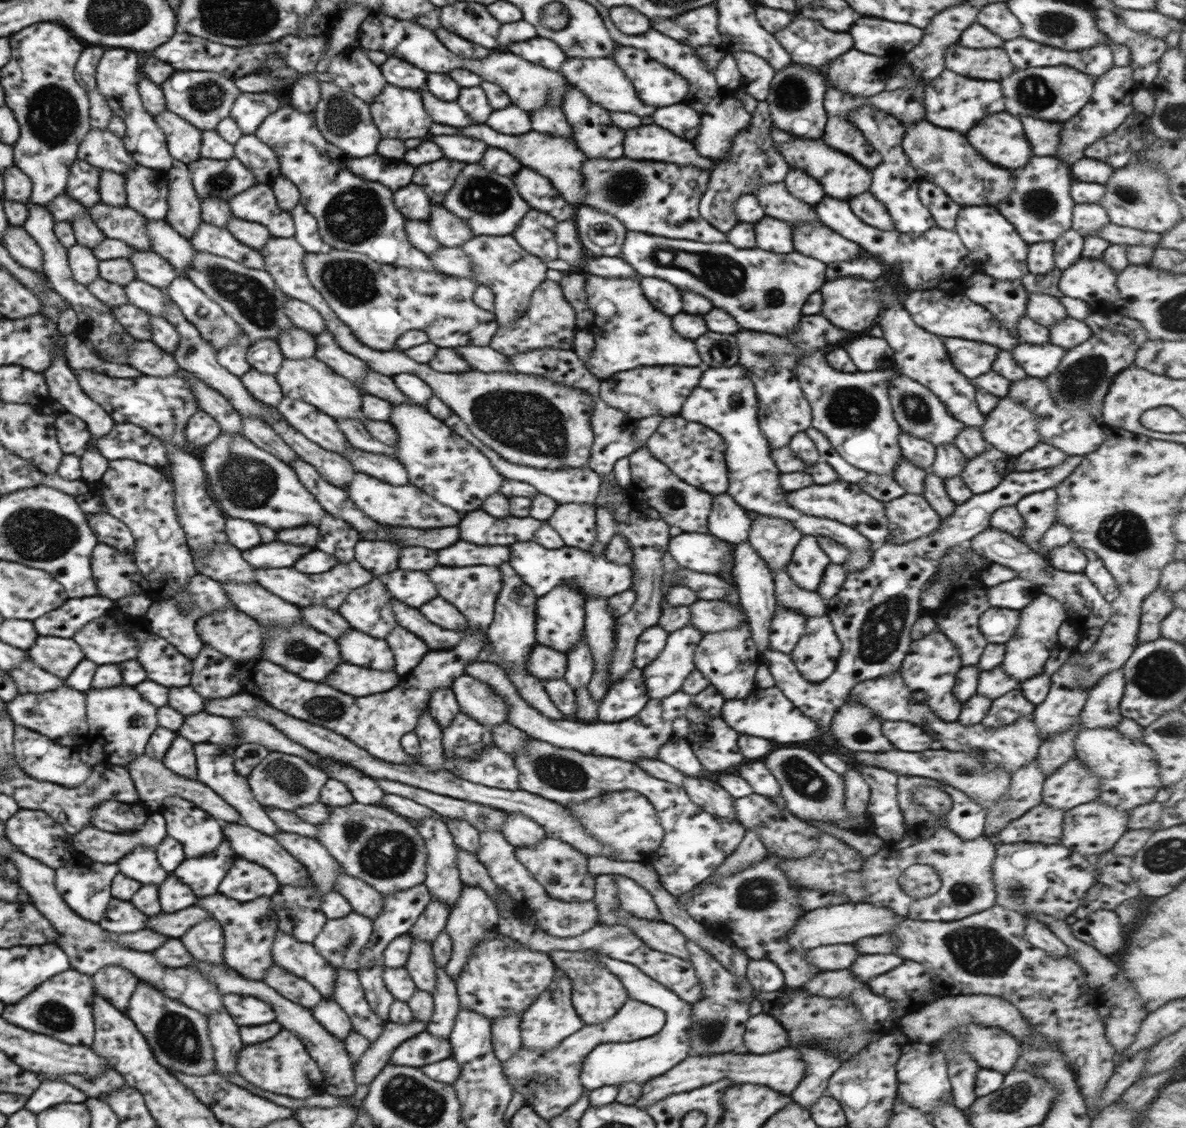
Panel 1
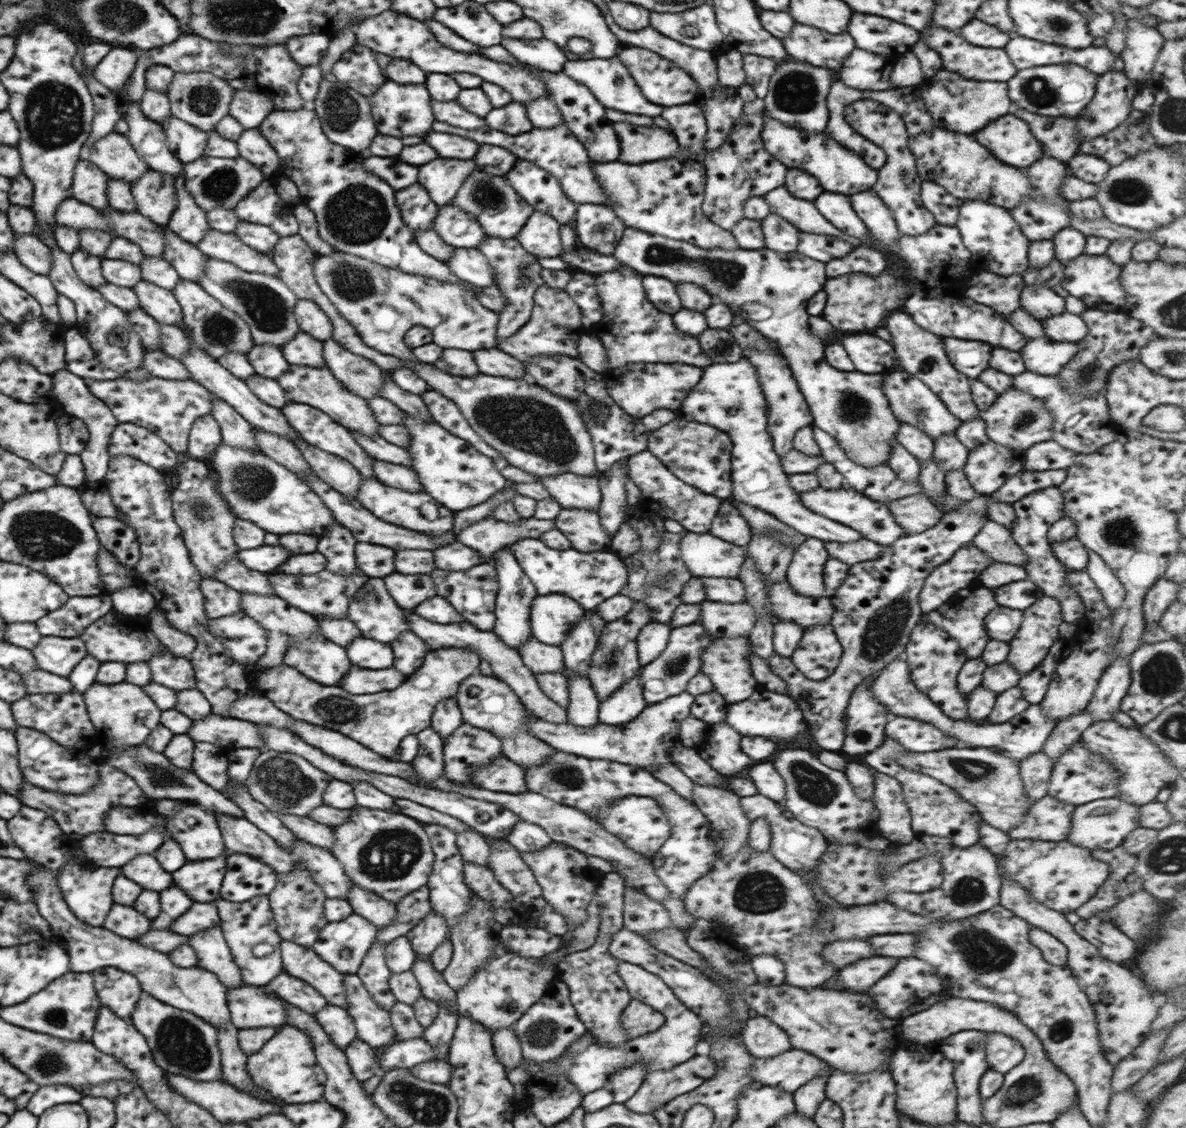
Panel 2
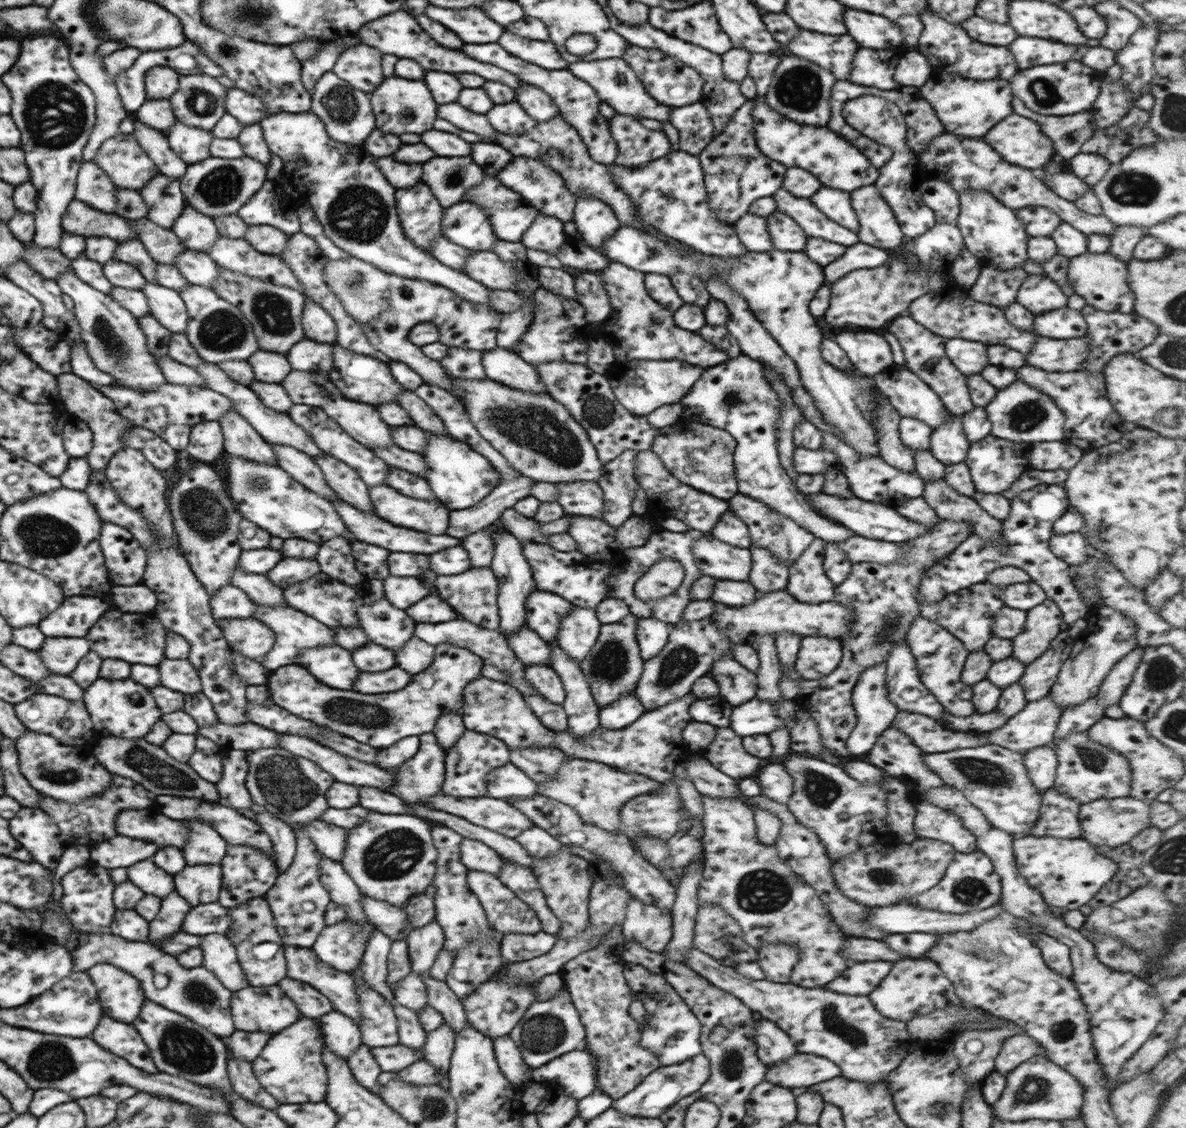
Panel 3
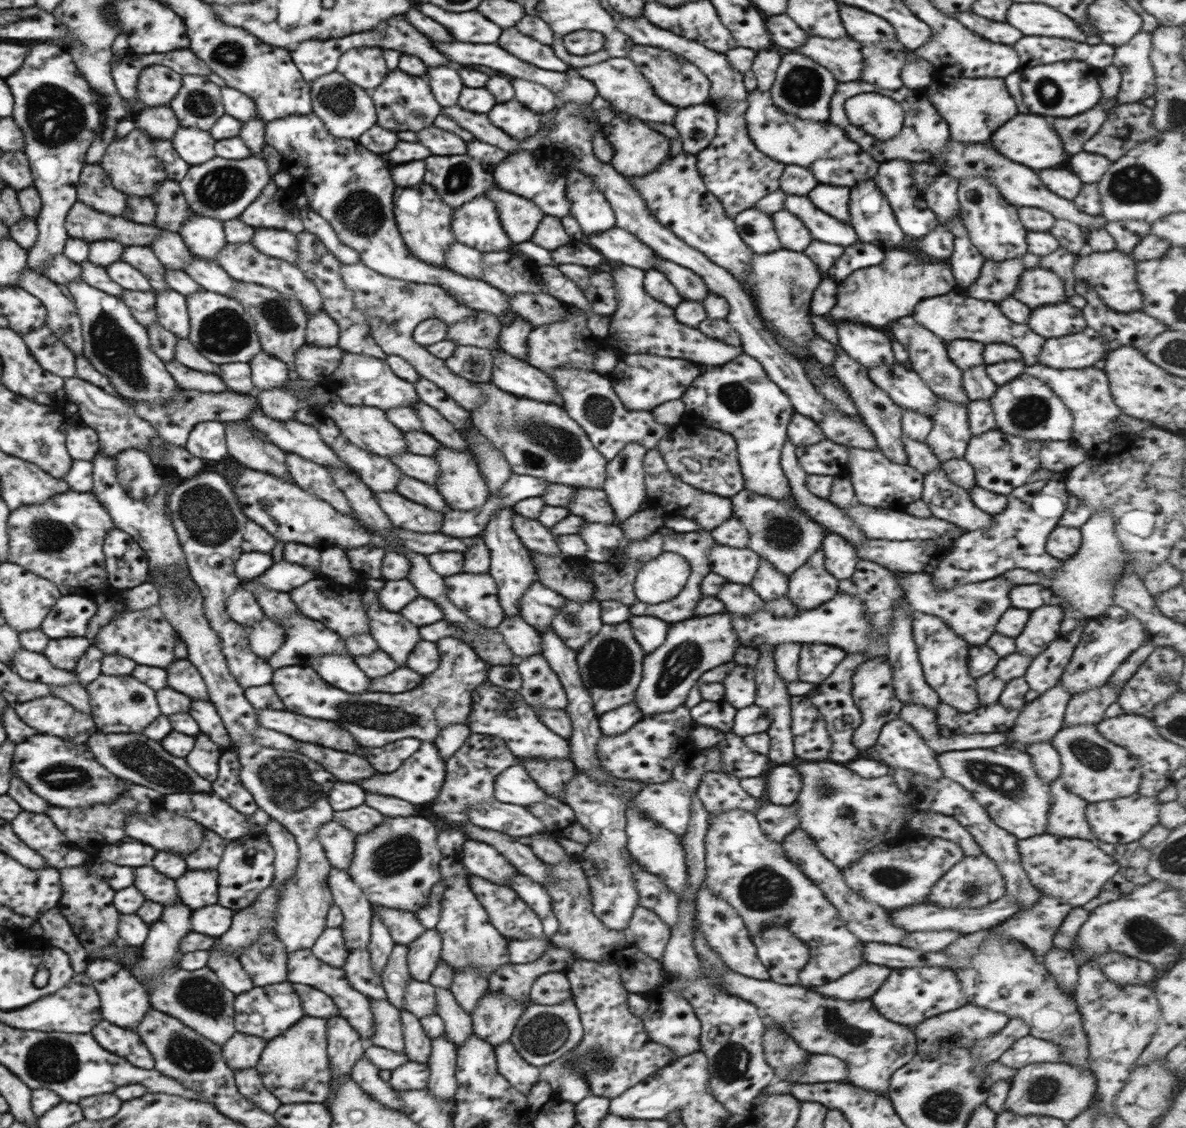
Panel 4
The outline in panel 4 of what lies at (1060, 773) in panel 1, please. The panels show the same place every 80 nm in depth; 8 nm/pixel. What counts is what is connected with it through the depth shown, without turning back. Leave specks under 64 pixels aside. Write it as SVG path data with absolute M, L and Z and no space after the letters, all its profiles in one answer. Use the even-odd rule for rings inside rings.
M1076 724L1060 729L1052 738L1051 744L1060 755L1062 764L1060 777L1065 787L1089 803L1116 800L1139 791L1142 765L1134 755L1106 740L1097 731L1096 724Z

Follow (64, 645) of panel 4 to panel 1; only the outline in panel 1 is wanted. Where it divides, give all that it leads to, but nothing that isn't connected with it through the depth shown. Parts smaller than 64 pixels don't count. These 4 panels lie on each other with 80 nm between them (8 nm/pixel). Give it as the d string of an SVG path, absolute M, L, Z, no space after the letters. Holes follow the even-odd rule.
M38 636L27 652L36 666L64 680L85 660L82 649L73 638Z

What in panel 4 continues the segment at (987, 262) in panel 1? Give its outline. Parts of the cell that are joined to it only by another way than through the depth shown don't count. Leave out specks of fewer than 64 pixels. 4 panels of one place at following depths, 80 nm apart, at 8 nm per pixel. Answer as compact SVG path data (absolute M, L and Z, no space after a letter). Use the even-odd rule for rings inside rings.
M966 177L957 189L960 215L964 219L970 242L986 260L1002 262L1022 258L1027 253L1027 230L1020 221L1017 208L1008 203L1002 193L986 177Z

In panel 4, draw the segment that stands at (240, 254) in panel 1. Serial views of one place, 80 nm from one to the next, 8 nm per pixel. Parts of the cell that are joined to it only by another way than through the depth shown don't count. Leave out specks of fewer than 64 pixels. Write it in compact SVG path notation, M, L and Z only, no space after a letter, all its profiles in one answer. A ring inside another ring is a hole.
M251 242L224 245L217 254L216 261L236 281L266 286L282 293L286 298L296 299L301 307L304 307L307 316L324 310L318 287L314 285L314 282L306 279L306 275L300 271L300 268L285 260L262 254Z

